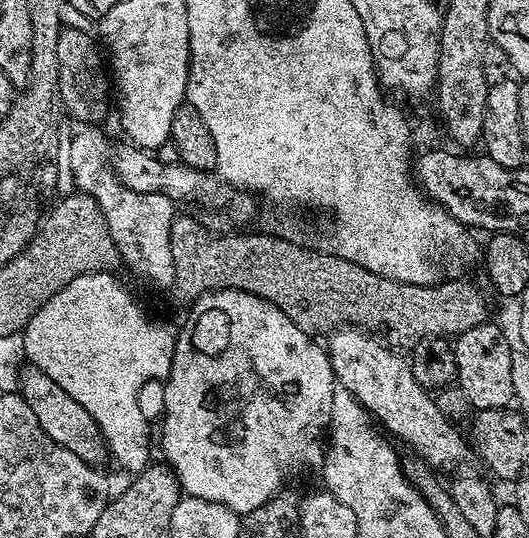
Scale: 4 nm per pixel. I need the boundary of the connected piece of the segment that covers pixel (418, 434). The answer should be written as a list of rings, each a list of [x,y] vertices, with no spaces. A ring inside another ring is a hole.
[[[353,326],[336,329],[331,335],[327,353],[336,381],[358,398],[384,429],[387,427],[397,439],[404,440],[414,455],[427,461],[435,470],[442,470],[446,464],[463,460],[469,455],[464,433],[459,433],[455,429],[458,427],[441,414],[435,405],[434,395],[418,384],[410,363],[404,357],[402,360],[398,351]]]

